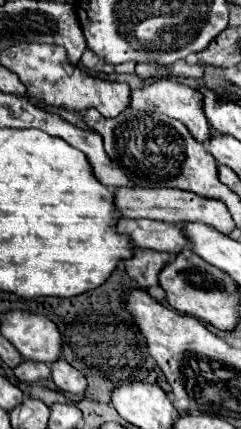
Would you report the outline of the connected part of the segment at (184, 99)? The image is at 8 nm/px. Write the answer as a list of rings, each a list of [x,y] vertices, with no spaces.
[[[171,78],[157,80],[153,84],[147,84],[145,88],[133,90],[131,92],[131,108],[147,110],[147,112],[161,112],[165,116],[171,116],[171,118],[183,122],[197,142],[209,142],[211,140],[211,124],[209,124],[209,120],[207,120],[207,116],[203,112],[203,96],[201,96],[201,92],[197,92],[193,88],[187,88],[187,86],[183,86],[183,84],[179,84],[179,82],[171,80]]]

